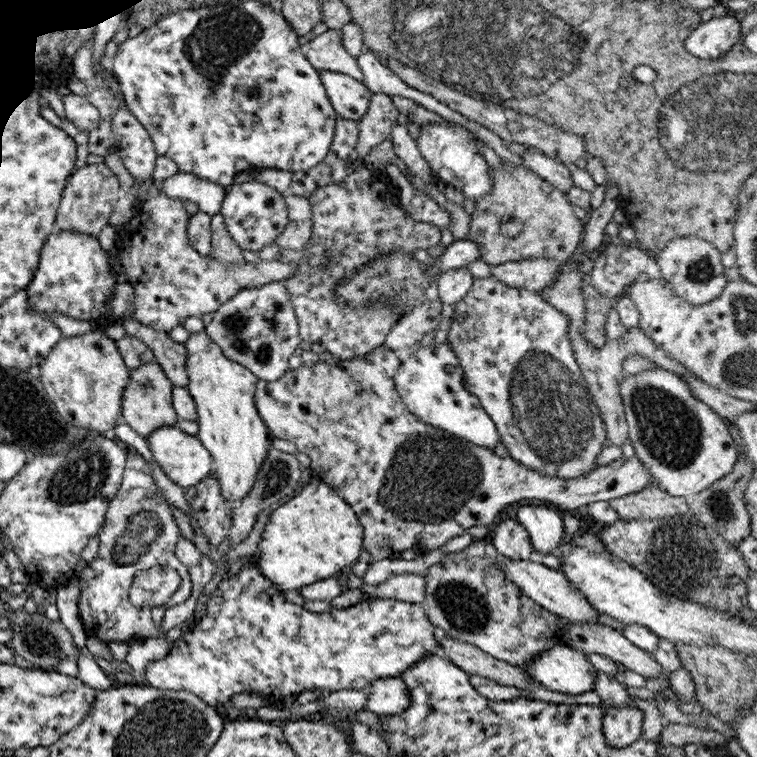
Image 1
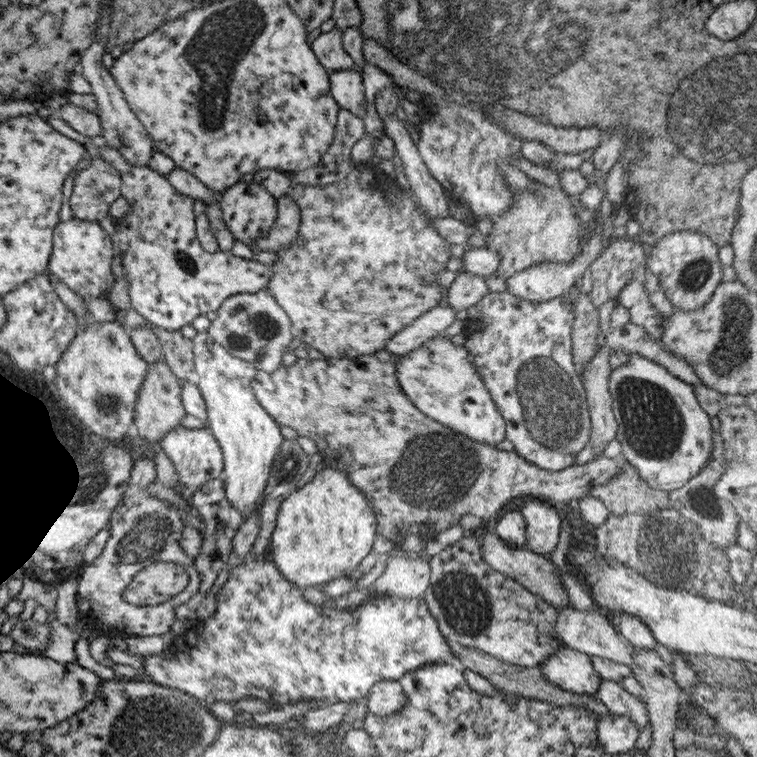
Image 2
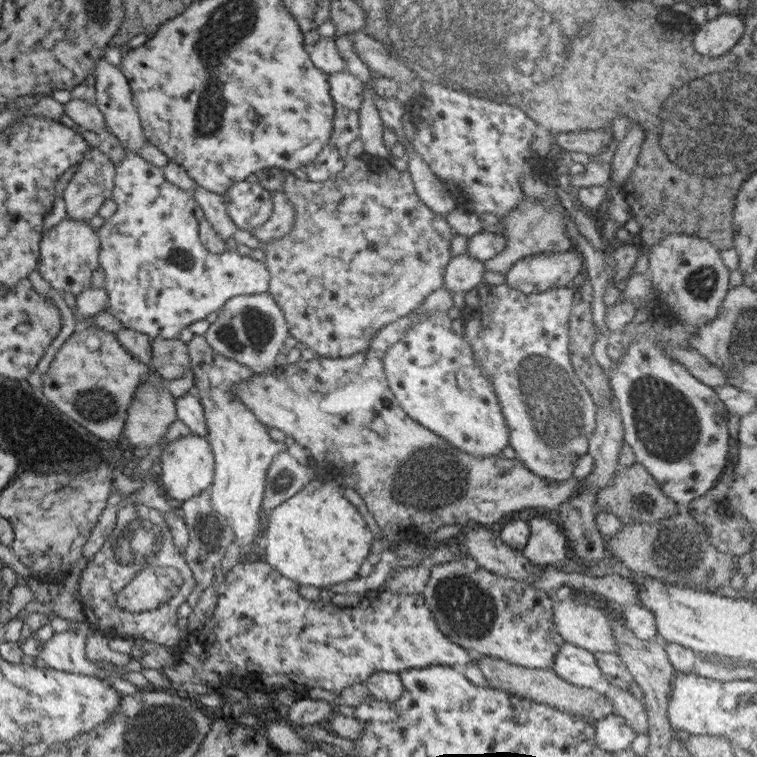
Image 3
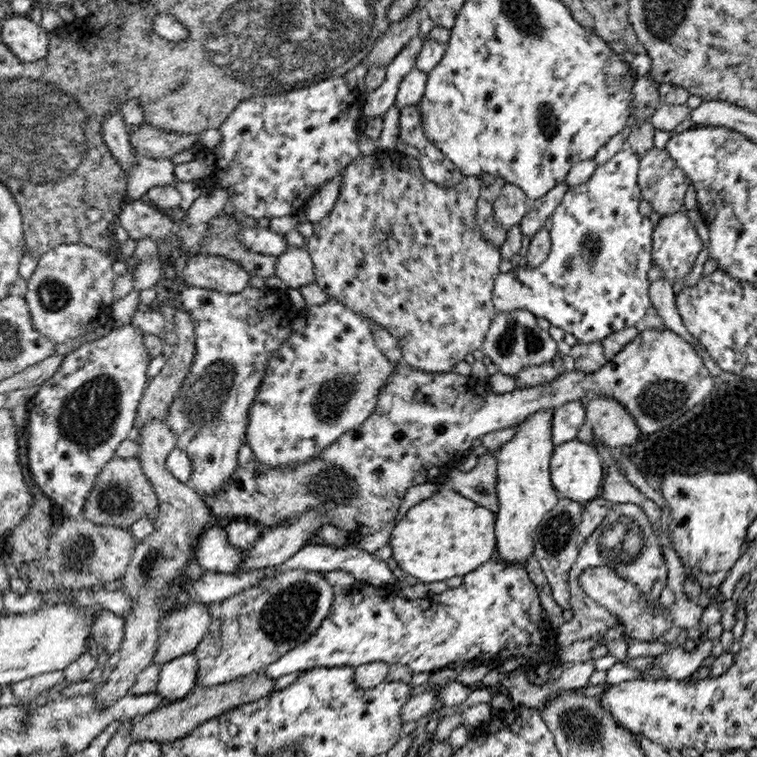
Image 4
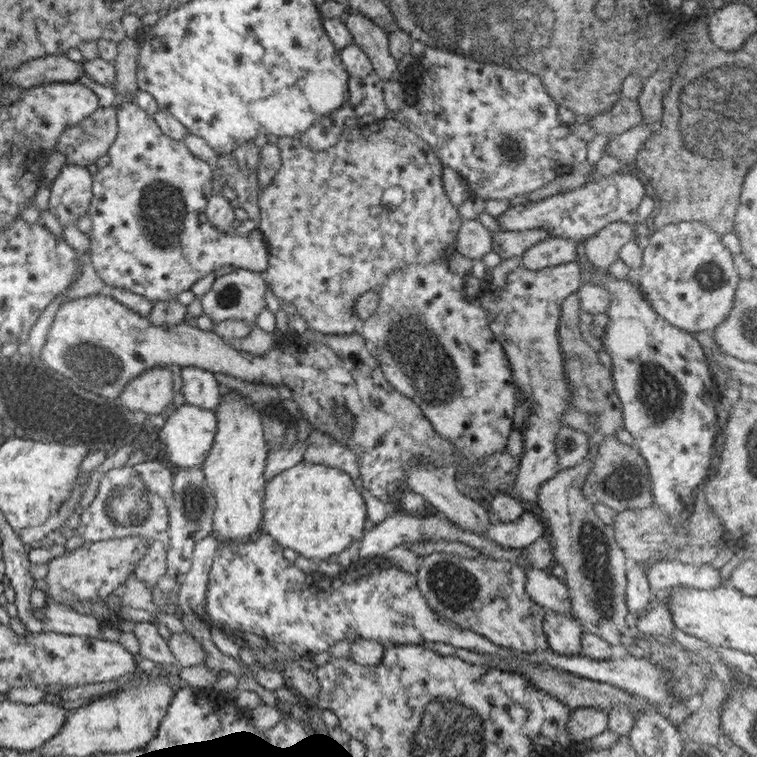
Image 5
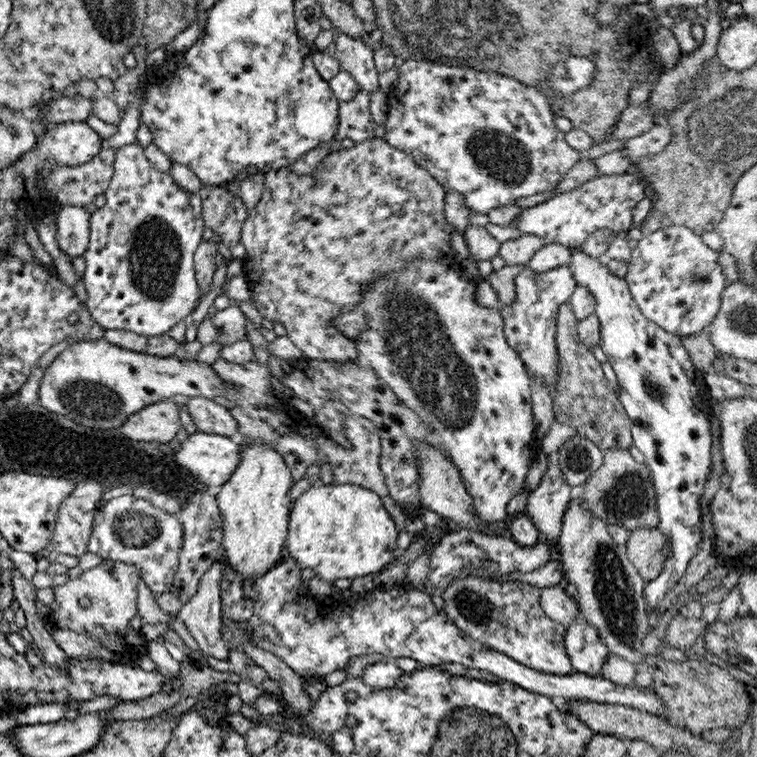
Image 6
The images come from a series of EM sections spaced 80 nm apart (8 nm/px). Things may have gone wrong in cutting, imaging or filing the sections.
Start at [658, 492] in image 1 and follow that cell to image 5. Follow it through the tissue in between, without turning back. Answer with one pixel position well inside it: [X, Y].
[619, 478]

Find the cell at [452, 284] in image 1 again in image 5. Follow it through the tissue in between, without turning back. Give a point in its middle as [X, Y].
[473, 240]

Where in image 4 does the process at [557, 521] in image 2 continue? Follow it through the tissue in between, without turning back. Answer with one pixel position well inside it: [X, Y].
[213, 552]

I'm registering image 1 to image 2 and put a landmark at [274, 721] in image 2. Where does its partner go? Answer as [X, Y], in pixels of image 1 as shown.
[270, 712]

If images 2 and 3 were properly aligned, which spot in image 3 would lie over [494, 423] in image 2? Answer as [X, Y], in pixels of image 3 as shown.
[490, 427]

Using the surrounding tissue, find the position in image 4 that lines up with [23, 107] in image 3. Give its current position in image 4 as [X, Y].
[735, 111]

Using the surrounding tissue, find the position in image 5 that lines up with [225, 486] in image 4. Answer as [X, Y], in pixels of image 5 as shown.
[525, 465]

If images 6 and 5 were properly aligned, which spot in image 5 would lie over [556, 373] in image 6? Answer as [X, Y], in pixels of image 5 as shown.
[550, 365]

